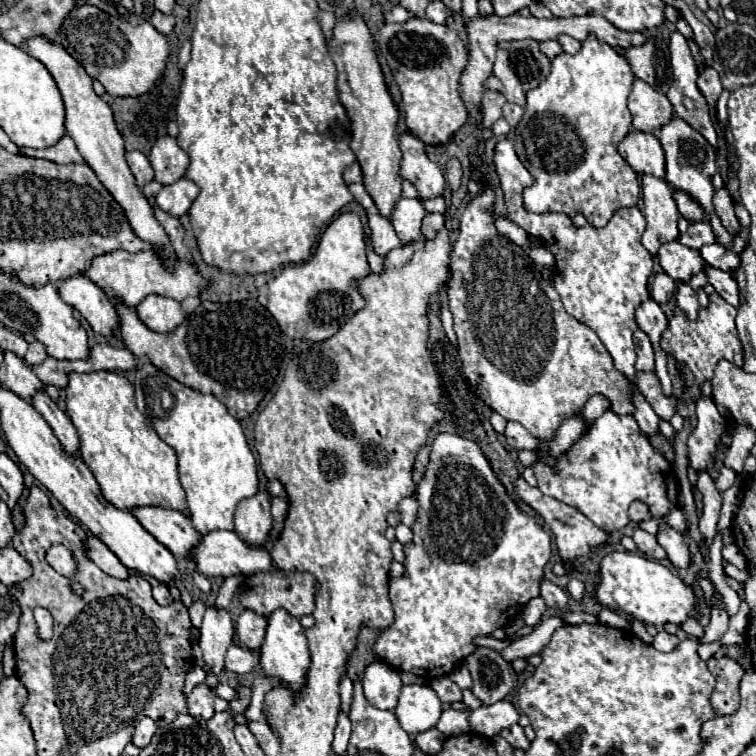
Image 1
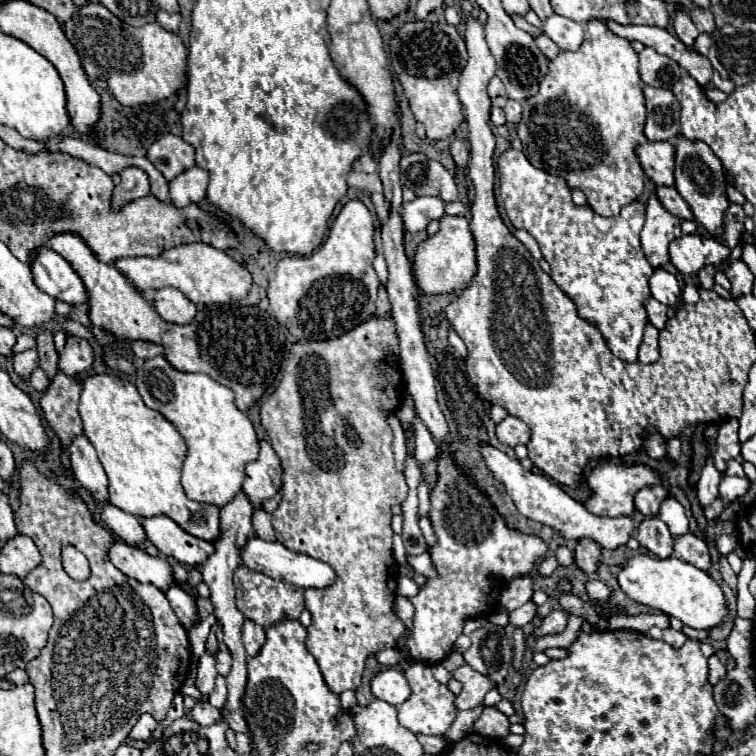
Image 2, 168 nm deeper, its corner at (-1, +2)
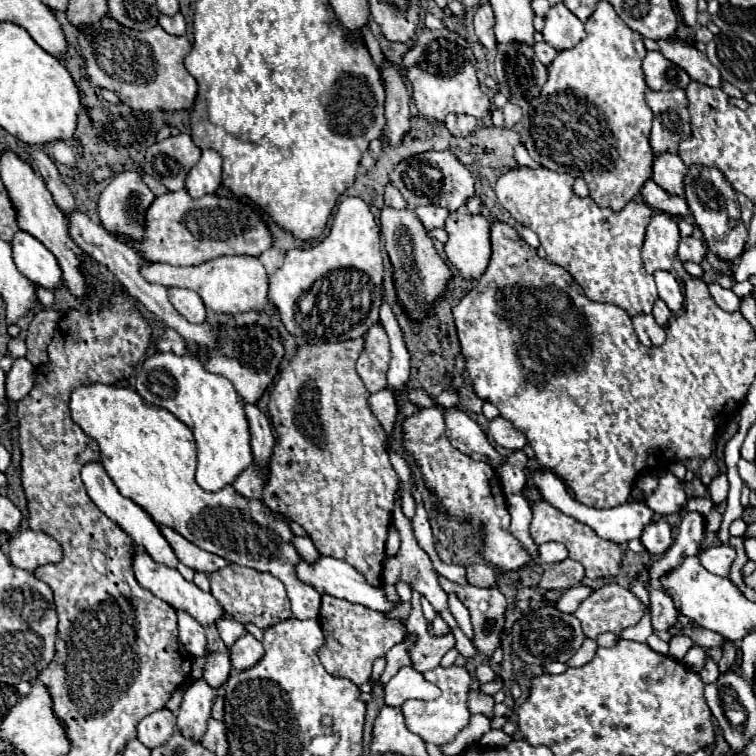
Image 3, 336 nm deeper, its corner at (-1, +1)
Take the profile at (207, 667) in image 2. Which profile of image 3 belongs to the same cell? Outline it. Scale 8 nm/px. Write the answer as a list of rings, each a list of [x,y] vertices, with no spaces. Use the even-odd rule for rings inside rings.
[[[196,679],[186,689],[182,705],[176,715],[176,727],[184,737],[202,739],[206,731],[206,723],[210,719],[214,697],[216,697],[214,689],[204,679]]]

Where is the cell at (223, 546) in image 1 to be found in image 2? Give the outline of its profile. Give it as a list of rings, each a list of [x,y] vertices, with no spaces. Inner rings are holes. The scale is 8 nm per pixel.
[[[256,536],[246,542],[242,560],[250,570],[262,572],[274,580],[282,580],[282,582],[294,584],[298,588],[328,588],[328,586],[332,586],[332,582],[336,582],[336,572],[332,570],[332,566],[328,566],[328,562],[316,560],[308,554],[296,554],[278,542],[260,540]]]

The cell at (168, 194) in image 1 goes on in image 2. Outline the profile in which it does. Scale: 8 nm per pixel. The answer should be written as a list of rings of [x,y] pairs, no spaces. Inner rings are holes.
[[[200,166],[188,168],[186,172],[182,172],[180,176],[176,176],[170,182],[170,200],[178,208],[204,200],[206,188],[208,188],[208,178],[210,178],[210,174],[204,168],[200,168]]]

